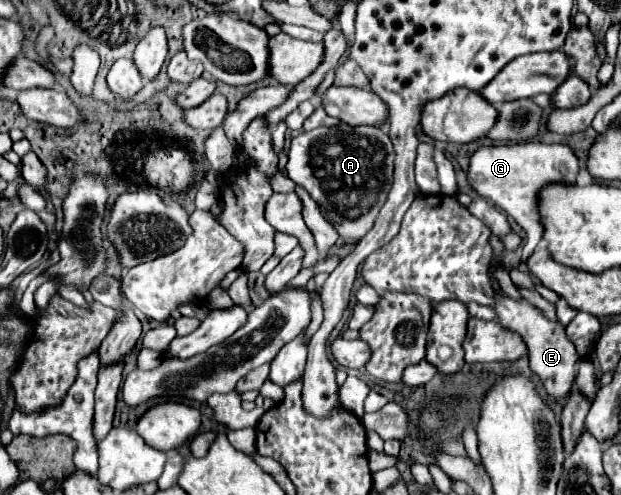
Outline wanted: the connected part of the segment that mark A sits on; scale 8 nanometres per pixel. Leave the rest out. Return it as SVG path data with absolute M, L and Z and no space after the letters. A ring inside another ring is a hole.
M341 122L333 128L301 132L291 140L289 178L311 194L343 240L359 240L373 226L393 186L393 160L393 144L381 128L349 128Z

